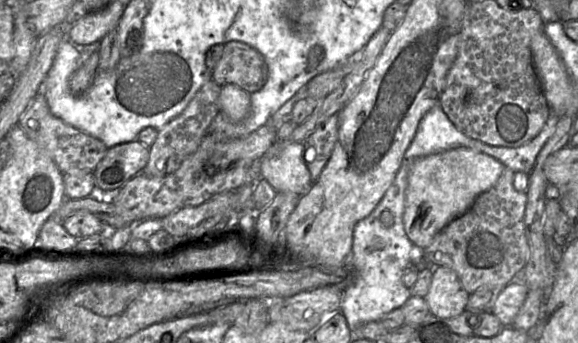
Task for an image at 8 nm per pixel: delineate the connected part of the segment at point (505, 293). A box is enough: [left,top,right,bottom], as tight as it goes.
[492,283,528,327]

